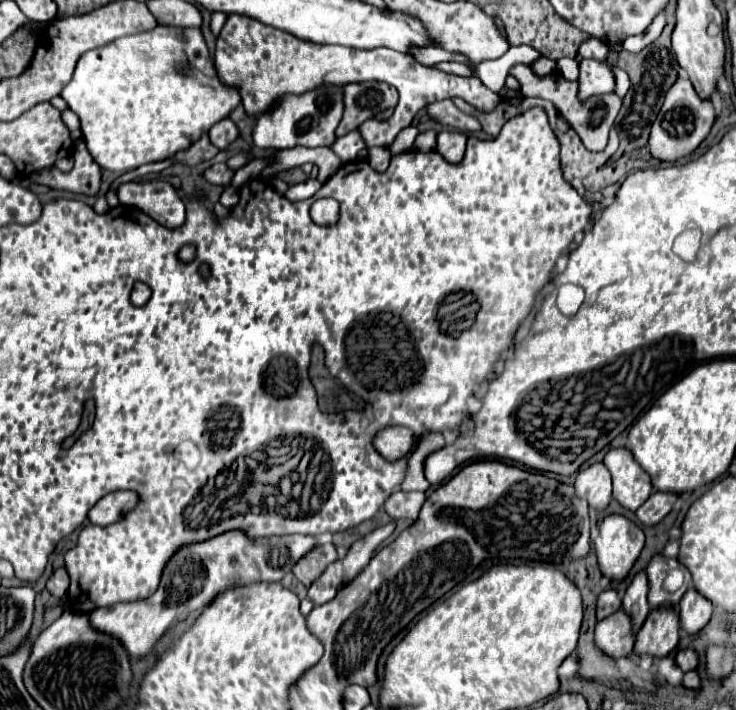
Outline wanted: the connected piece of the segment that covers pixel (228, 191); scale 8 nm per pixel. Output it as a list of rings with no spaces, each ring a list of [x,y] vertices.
[[[226,187],[226,189],[222,191],[222,195],[220,195],[220,203],[222,203],[224,207],[234,207],[234,205],[238,203],[238,189]]]

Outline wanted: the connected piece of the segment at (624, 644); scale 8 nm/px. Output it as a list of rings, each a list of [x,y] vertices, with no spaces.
[[[620,609],[618,613],[602,619],[596,623],[594,633],[596,647],[604,651],[612,659],[626,657],[634,647],[634,635],[632,635],[632,623],[628,615]]]

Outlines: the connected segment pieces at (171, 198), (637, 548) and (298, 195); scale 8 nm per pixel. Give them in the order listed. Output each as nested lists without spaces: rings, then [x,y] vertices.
[[[164,180],[150,183],[130,181],[120,185],[118,189],[120,203],[144,211],[146,215],[154,217],[154,221],[166,225],[168,229],[182,225],[186,217],[186,205],[178,197],[180,197],[178,189],[174,189],[174,185]]]
[[[610,515],[602,521],[594,547],[602,575],[612,581],[620,581],[636,563],[644,547],[644,533],[626,517]]]
[[[308,179],[308,181],[302,181],[302,183],[290,185],[290,187],[286,189],[286,197],[288,197],[290,201],[308,199],[308,197],[312,197],[320,187],[322,187],[322,183],[320,183],[318,179]]]

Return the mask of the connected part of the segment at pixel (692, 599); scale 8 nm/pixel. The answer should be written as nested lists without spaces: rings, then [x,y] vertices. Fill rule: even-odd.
[[[688,589],[678,607],[680,607],[680,627],[688,635],[696,635],[698,631],[702,631],[712,617],[710,601],[706,601],[694,589]]]

